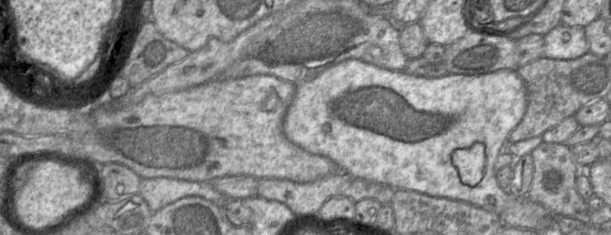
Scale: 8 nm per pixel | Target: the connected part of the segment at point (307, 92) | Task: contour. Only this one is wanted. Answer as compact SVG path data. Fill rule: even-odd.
M348 59L327 68L313 80L295 86L295 95L283 122L284 134L288 140L305 151L331 160L337 171L358 179L387 185L394 190L405 189L431 197L463 201L497 216L507 208L512 199L513 195L500 188L497 183L494 165L499 154L506 150L510 132L520 123L527 109L527 90L516 70L498 70L481 75L447 74L443 77L427 78L384 69L357 59Z

